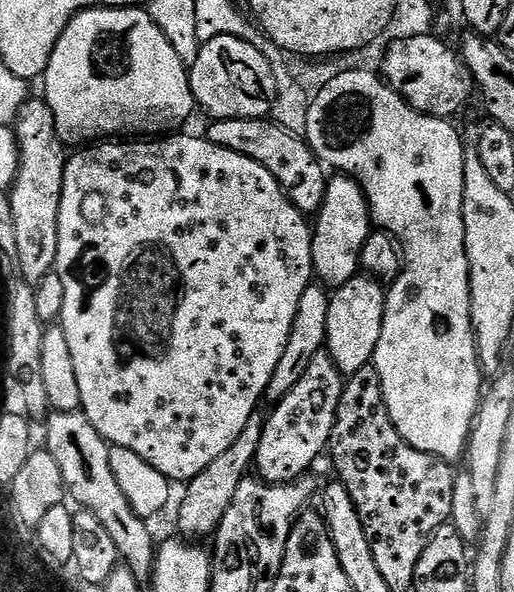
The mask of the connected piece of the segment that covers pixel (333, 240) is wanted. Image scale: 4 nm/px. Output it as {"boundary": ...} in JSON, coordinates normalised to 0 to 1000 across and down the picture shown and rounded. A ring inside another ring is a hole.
{"boundary":[[[650,297],[636,306],[630,338],[607,375],[607,446],[611,470],[636,486],[677,480],[698,468],[704,441],[700,426],[724,387],[720,346],[695,307],[671,297]]]}

